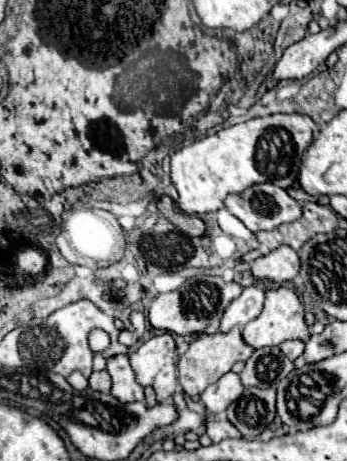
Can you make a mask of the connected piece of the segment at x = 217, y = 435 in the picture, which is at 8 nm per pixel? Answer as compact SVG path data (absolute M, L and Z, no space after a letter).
M214 418L208 420L208 424L206 424L206 434L212 438L214 444L218 444L218 442L222 442L222 440L226 440L226 438L244 438L244 436L240 436L240 432L238 432L238 428L236 428L234 424L230 424L228 420L216 422Z

